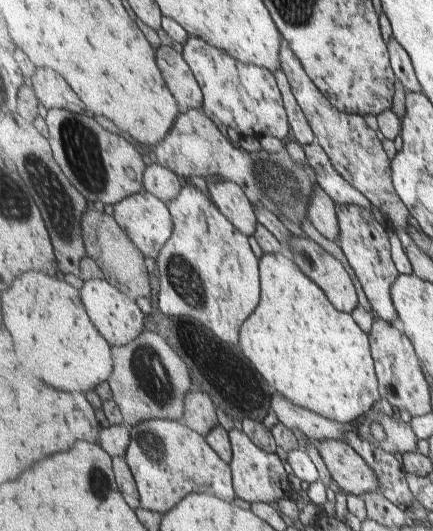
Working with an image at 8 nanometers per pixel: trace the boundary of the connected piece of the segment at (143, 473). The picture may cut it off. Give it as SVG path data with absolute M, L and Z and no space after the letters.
M169 419L143 421L129 429L132 439L124 458L138 484L141 507L169 512L193 493L209 493L233 503L237 493L231 465L211 448L202 434L185 422Z

